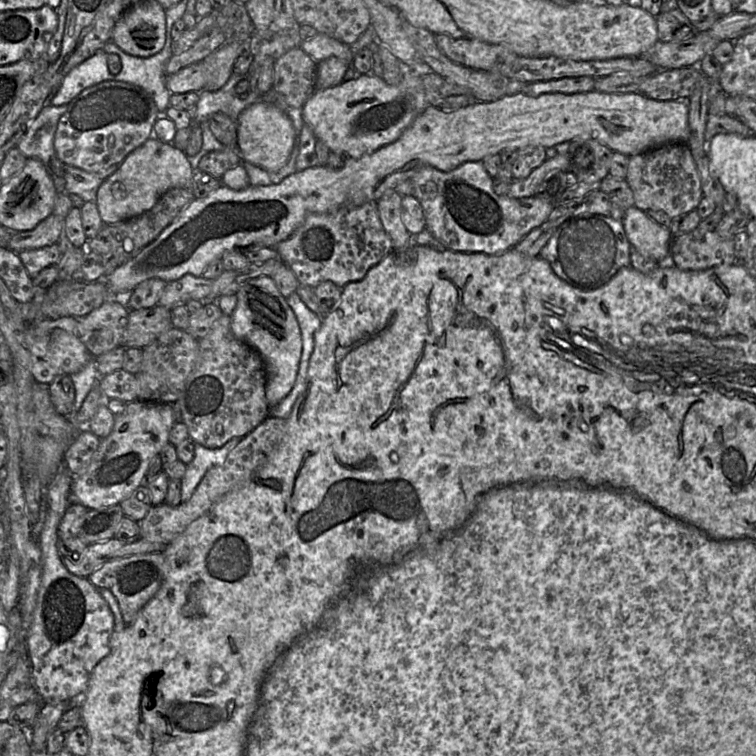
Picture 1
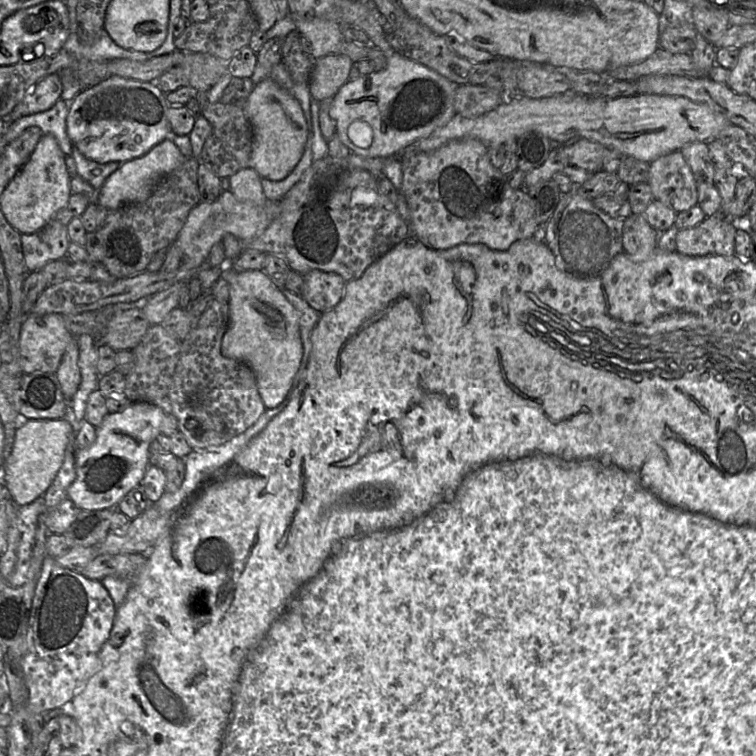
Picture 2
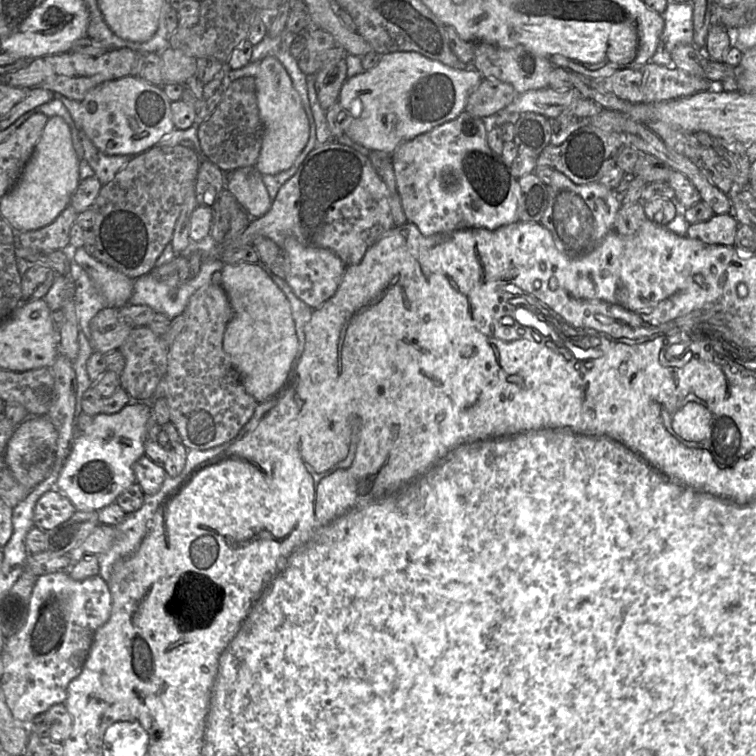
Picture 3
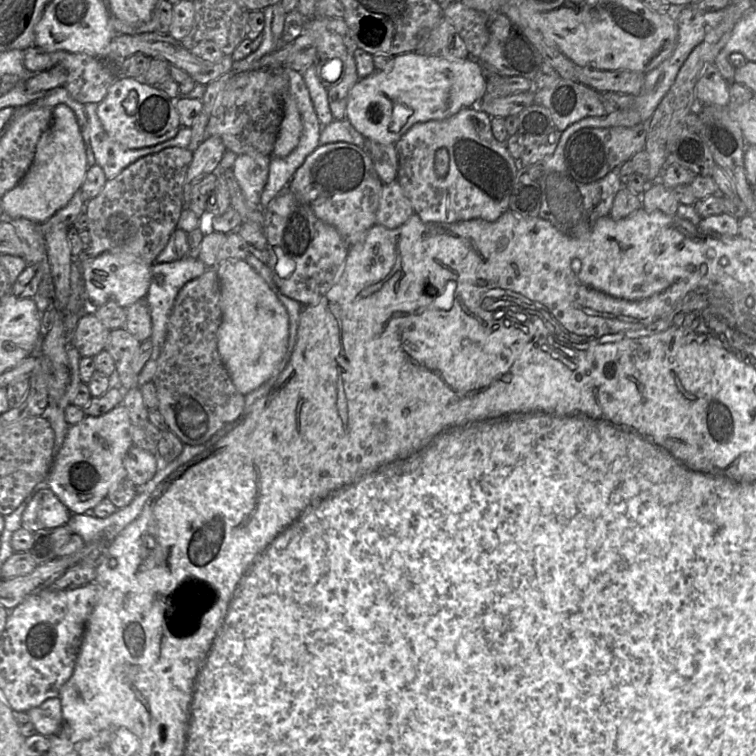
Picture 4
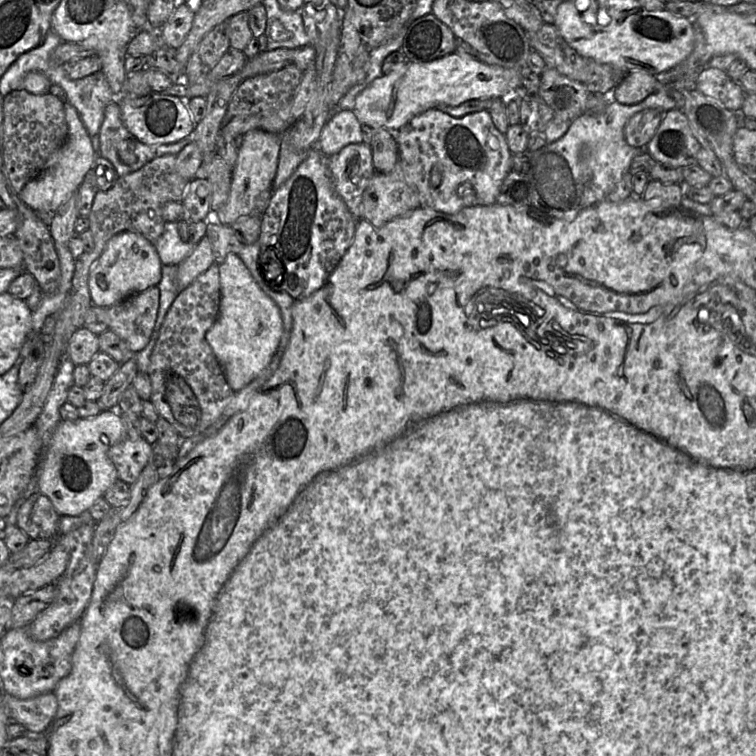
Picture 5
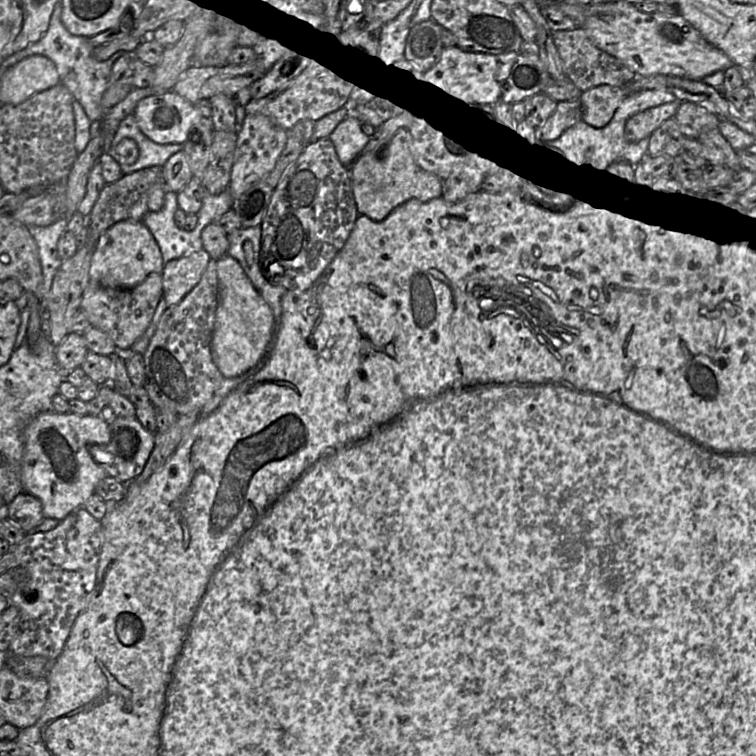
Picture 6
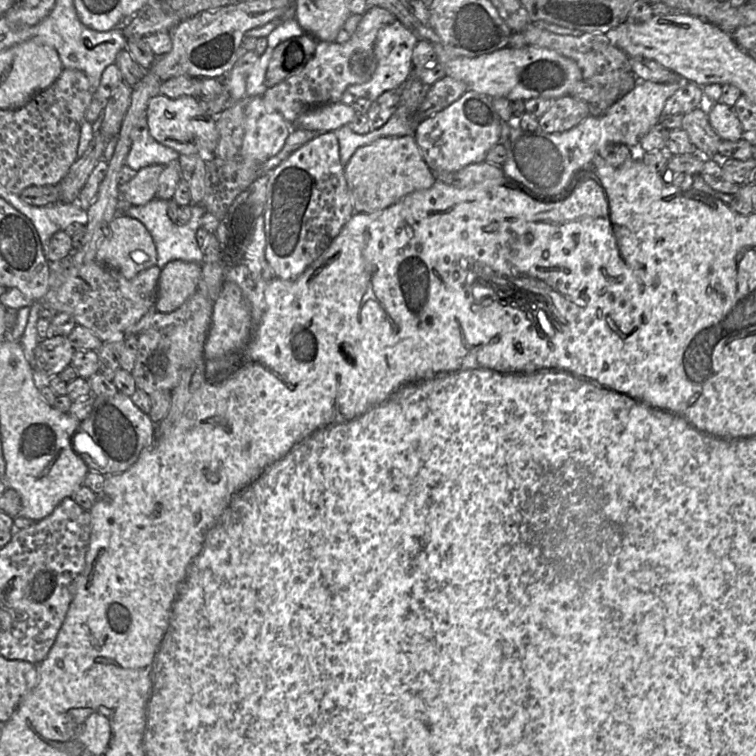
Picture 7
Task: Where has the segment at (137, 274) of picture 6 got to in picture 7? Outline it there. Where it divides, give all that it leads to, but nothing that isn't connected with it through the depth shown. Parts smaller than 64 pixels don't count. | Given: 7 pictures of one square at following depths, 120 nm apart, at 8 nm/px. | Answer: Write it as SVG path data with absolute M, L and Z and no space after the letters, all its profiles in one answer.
M117 214L109 223L106 236L97 246L95 261L102 266L118 270L127 279L132 279L139 272L156 265L156 246L150 232L139 220L125 214Z

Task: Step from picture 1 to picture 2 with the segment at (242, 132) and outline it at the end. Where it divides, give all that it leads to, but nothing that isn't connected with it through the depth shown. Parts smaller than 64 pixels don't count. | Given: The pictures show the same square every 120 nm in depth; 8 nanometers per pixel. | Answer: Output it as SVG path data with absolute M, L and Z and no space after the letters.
M268 77L253 87L244 101L244 112L253 129L249 167L262 178L284 179L300 160L308 137L308 125L299 101Z

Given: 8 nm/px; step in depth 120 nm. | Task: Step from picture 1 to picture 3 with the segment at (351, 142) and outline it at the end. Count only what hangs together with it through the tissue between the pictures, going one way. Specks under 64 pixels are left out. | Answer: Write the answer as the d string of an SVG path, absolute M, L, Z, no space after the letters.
M413 51L382 54L370 70L347 78L339 92L338 102L344 113L343 133L371 151L391 155L404 141L426 133L465 111L471 92L484 78L475 68L455 69Z

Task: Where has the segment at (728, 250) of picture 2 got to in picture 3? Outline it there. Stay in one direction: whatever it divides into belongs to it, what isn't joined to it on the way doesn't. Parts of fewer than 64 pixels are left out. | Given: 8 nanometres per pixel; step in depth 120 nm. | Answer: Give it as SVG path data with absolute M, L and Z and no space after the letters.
M714 214L706 221L690 224L685 236L710 245L734 246L738 226L733 214Z

